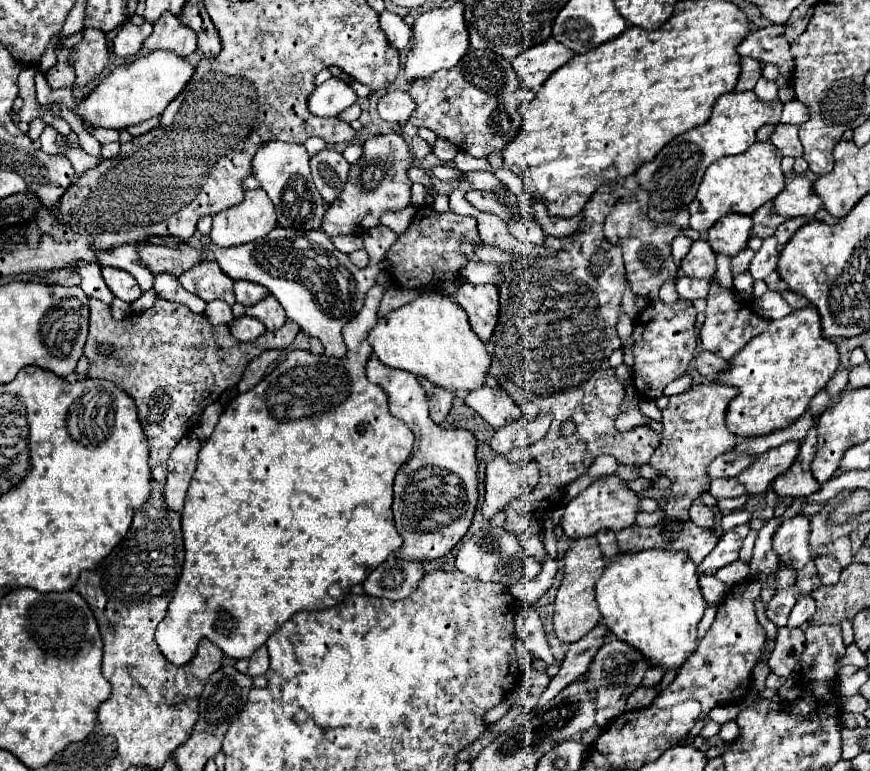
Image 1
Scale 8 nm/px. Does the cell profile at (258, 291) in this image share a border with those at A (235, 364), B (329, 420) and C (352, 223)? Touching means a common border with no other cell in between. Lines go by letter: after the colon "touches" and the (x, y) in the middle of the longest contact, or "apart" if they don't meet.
A: apart
B: apart
C: apart

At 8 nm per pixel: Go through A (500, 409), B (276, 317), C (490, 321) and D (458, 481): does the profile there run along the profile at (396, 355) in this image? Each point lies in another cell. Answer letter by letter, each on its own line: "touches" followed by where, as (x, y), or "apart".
A: touches (475, 388)
B: apart
C: touches (468, 319)
D: touches (394, 367)

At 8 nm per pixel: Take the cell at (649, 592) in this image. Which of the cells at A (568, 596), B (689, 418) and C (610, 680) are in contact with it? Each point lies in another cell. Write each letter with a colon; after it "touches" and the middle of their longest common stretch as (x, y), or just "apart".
A: touches (593, 592)
B: touches (664, 548)
C: touches (634, 648)

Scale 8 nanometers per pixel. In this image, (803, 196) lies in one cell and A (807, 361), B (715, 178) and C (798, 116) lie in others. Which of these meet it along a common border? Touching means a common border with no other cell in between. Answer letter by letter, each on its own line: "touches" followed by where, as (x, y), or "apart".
A: apart
B: touches (780, 191)
C: apart

